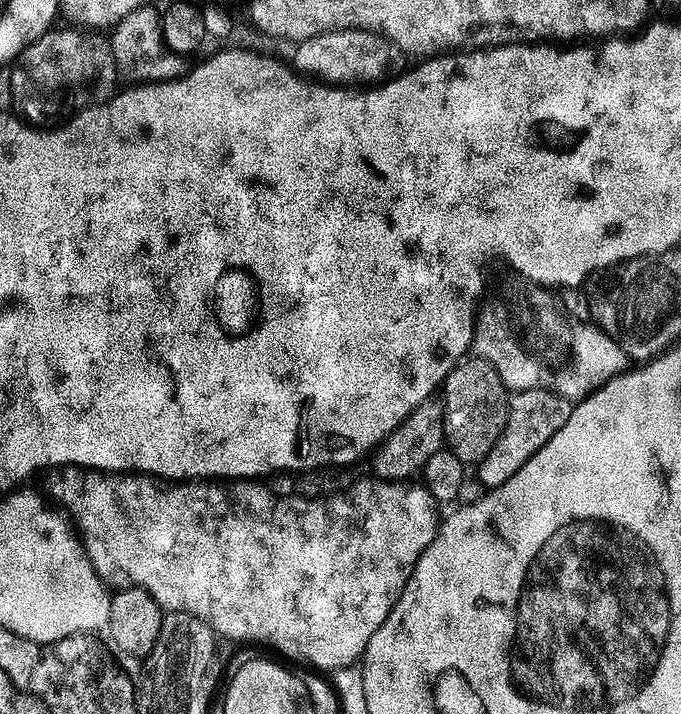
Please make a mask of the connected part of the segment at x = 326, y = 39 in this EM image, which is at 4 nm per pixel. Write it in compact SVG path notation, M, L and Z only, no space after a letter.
M334 30L330 34L318 34L318 38L306 38L291 51L290 63L297 72L311 74L321 82L331 82L337 86L348 86L353 82L380 82L406 68L406 54L402 49L394 46L394 42L366 30Z

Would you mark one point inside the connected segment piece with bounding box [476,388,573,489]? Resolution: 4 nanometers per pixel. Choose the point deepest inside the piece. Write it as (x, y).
(534, 416)

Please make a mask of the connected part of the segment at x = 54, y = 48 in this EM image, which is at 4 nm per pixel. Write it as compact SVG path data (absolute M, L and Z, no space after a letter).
M71 27L61 32L45 32L11 65L12 96L20 103L19 111L29 121L56 122L61 119L60 115L71 117L85 108L106 103L118 91L118 69L109 37L96 30Z

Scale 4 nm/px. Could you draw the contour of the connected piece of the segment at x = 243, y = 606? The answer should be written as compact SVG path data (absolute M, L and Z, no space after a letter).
M71 466L53 471L51 476L52 481L48 484L52 491L51 499L74 521L75 531L84 542L86 554L105 585L116 590L145 588L150 598L154 598L154 602L158 602L164 612L185 612L196 616L210 625L217 637L228 637L237 642L253 640L256 644L269 644L292 660L305 660L306 663L321 668L324 674L331 674L336 668L353 667L363 657L370 638L374 638L374 630L378 630L378 626L386 622L390 610L394 610L394 602L398 602L418 558L422 558L426 546L434 542L442 519L441 513L436 513L437 500L424 486L415 488L415 483L412 482L393 482L379 478L355 481L355 504L354 501L347 500L347 495L344 494L318 500L308 500L298 495L275 496L264 482L232 482L227 486L216 482L176 482L169 486L167 483L157 482L151 476L94 472Z

